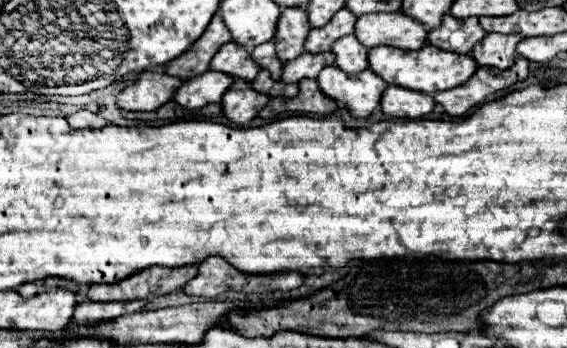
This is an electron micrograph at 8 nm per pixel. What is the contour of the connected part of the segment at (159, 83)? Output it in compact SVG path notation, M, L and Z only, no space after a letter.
M142 72L134 84L126 86L116 96L116 106L120 110L132 110L132 112L158 110L162 104L172 100L180 84L182 84L180 78L174 78L168 74Z

